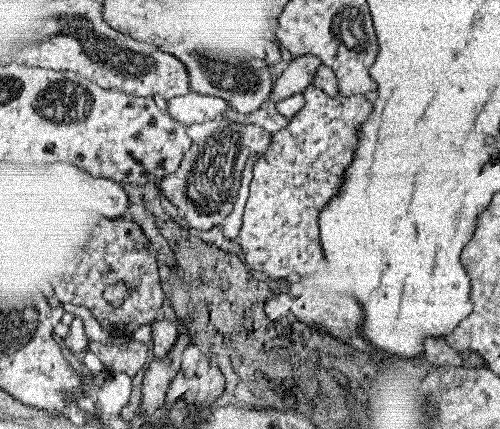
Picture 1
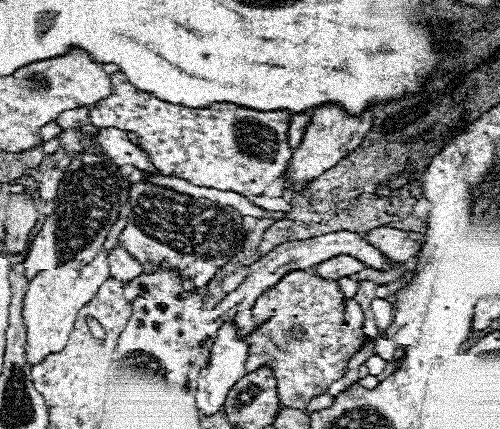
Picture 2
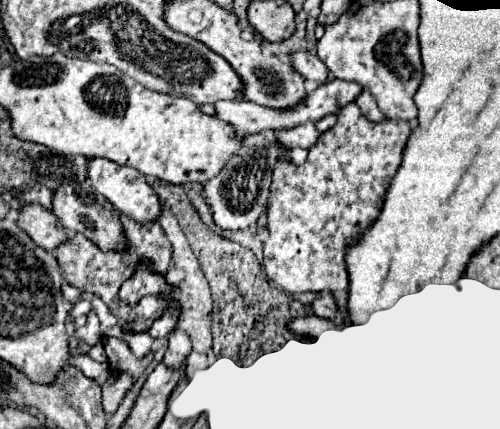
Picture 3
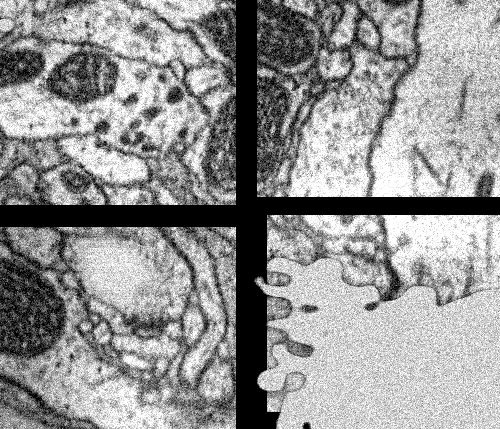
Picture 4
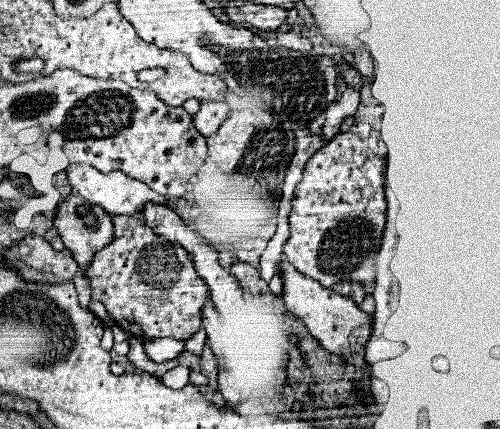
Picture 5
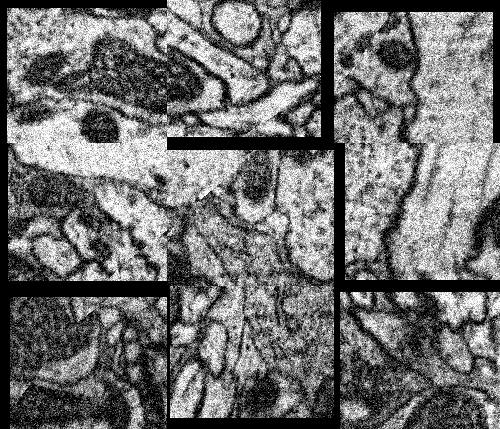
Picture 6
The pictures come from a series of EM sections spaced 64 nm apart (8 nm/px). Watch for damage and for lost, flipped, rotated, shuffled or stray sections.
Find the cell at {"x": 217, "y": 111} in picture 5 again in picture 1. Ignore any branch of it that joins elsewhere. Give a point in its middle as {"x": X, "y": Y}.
{"x": 193, "y": 108}

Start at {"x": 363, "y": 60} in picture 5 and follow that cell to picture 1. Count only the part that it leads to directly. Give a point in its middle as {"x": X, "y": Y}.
{"x": 325, "y": 79}

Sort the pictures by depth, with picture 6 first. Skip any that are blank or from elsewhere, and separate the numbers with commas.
6, 3, 1, 4, 2, 5

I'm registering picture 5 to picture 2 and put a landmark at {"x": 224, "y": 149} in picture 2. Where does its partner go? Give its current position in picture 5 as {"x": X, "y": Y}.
{"x": 334, "y": 219}

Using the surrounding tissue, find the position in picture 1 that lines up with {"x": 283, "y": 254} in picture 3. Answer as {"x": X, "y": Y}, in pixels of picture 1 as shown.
{"x": 262, "y": 241}

